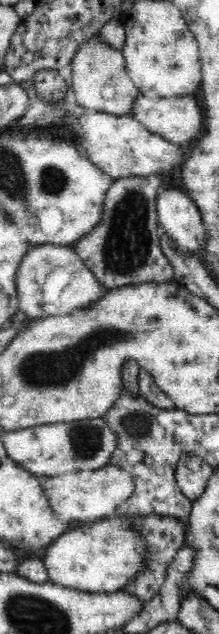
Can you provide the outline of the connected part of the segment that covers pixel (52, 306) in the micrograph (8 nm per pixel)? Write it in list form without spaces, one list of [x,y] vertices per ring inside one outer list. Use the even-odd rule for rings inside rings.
[[[45,243],[33,247],[21,259],[16,274],[18,308],[29,319],[69,314],[72,310],[97,302],[108,293],[108,288],[97,282],[95,275],[70,245]]]

